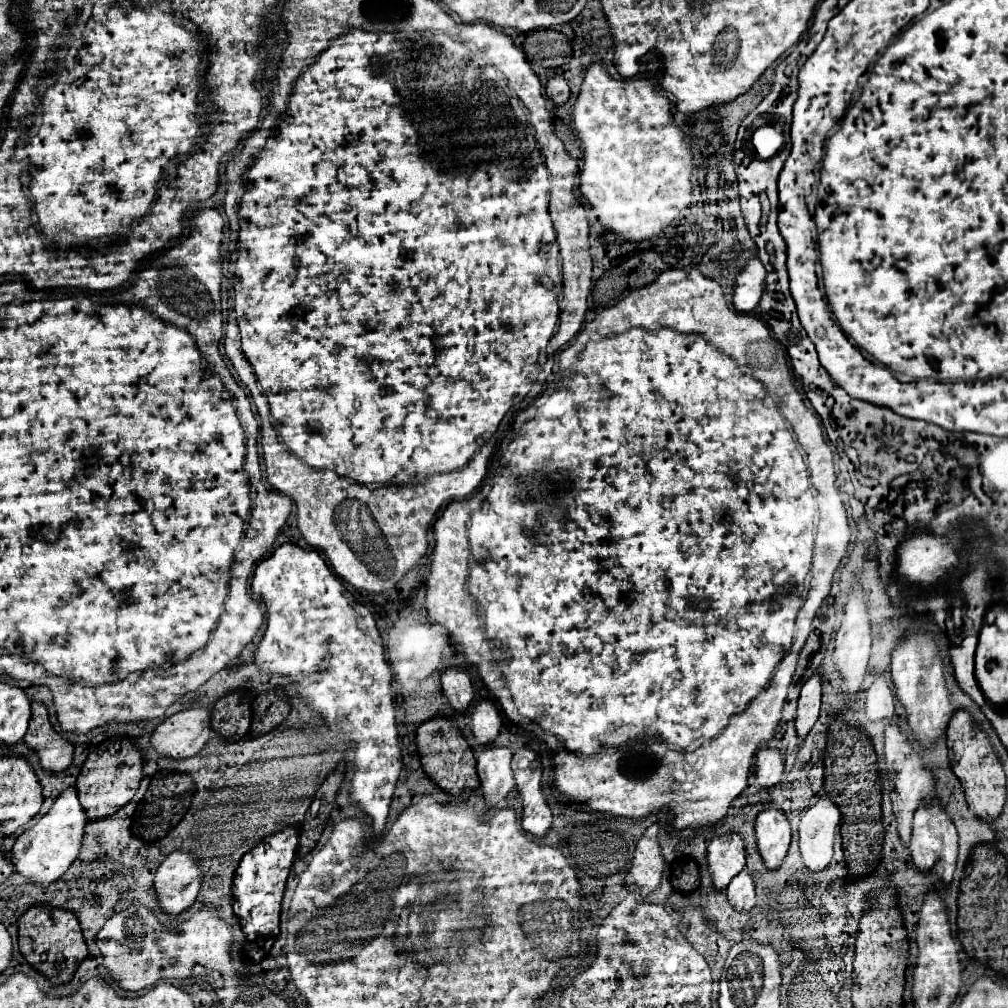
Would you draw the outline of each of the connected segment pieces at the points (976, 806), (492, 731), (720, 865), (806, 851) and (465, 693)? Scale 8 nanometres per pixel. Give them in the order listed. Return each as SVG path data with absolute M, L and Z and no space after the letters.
M956 711L950 721L950 727L948 727L948 747L952 747L954 741L958 741L958 739L964 741L966 751L964 751L962 759L954 765L954 773L960 779L970 813L980 819L994 821L1004 811L1004 803L1006 803L1006 777L1002 771L1000 759L996 757L986 733L978 729L978 725L972 721L972 717L966 711Z
M480 701L470 711L470 721L472 721L474 739L480 745L490 745L504 729L500 713L498 713L498 709L490 701Z
M738 833L718 837L708 845L708 869L714 891L724 891L728 883L744 869L744 865L746 851Z
M822 797L816 805L802 813L798 833L804 869L816 873L830 865L838 823L840 811L828 797Z
M446 669L442 673L442 691L450 703L450 707L458 713L464 713L474 697L474 687L466 671L462 669Z

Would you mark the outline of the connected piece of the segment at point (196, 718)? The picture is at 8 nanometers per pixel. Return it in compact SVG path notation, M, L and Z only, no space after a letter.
M192 707L160 723L150 743L160 757L186 759L194 757L204 747L210 733L210 709Z

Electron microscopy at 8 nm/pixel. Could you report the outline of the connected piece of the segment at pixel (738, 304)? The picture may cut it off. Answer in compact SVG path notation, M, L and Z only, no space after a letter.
M750 259L734 283L732 305L736 311L750 313L758 307L764 291L764 279L766 279L766 269L760 263L760 259Z

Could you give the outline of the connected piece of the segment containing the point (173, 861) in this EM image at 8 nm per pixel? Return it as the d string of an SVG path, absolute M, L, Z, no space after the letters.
M172 851L158 867L154 891L158 905L168 915L180 915L196 901L202 873L198 863L184 851Z

